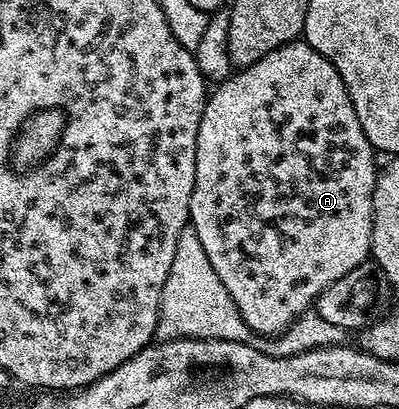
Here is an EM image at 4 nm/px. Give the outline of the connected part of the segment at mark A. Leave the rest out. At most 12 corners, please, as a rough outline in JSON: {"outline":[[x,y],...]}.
{"outline":[[304,39],[208,94],[189,225],[269,339],[370,260],[379,165]]}

